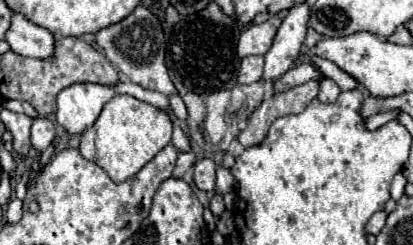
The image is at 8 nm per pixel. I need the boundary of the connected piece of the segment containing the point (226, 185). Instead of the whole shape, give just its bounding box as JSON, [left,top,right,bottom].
[216,167,236,193]

